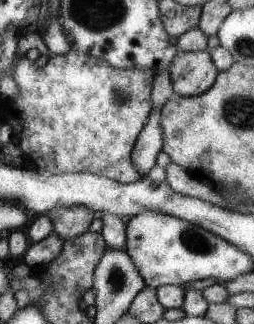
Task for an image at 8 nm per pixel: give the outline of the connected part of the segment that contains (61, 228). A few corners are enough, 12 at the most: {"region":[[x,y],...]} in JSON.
{"region":[[81,205],[45,215],[63,241],[83,234],[94,219]]}

